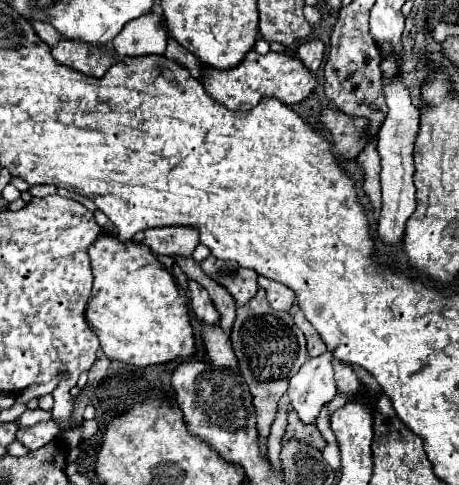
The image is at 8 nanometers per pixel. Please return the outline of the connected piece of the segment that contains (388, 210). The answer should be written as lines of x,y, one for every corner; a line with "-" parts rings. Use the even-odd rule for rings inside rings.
397,74
389,84
383,86
387,98
387,118
377,134
377,152
381,156
381,216
379,216
379,240
385,244
399,244
403,240
405,224
409,214
415,210
415,186
413,186
413,144
419,130
419,110
411,104
409,90
405,88
401,76

